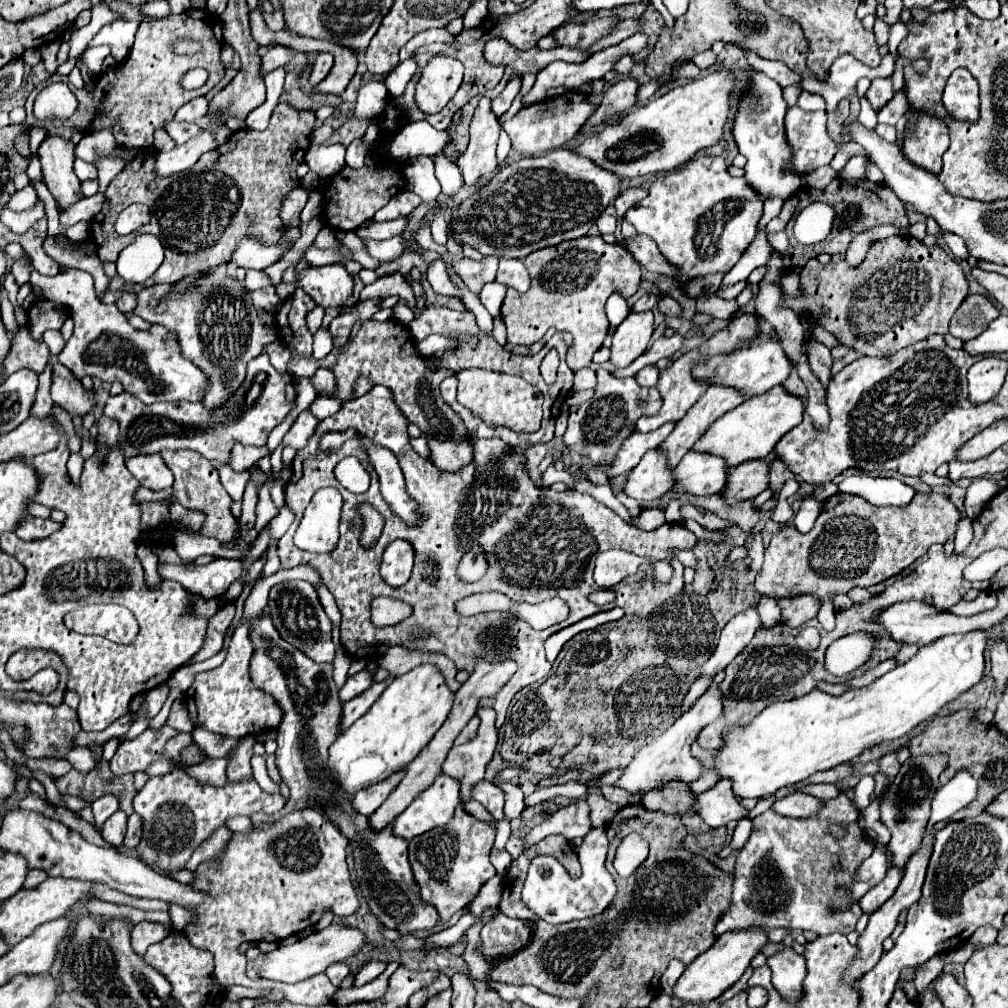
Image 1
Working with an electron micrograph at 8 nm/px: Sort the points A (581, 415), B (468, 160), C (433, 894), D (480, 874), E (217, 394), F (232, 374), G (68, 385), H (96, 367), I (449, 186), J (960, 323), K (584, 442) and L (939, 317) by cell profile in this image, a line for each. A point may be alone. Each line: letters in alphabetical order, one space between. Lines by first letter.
A K
B
C D
E F
G
H
I
J
L

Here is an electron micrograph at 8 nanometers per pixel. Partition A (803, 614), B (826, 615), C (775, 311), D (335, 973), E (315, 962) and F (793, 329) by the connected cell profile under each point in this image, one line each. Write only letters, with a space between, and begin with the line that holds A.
A
B
C F
D
E

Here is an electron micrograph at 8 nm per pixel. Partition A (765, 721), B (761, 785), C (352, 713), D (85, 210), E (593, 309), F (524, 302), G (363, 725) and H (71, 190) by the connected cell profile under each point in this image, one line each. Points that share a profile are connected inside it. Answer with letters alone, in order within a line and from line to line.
A B
C
D
E F
G
H

